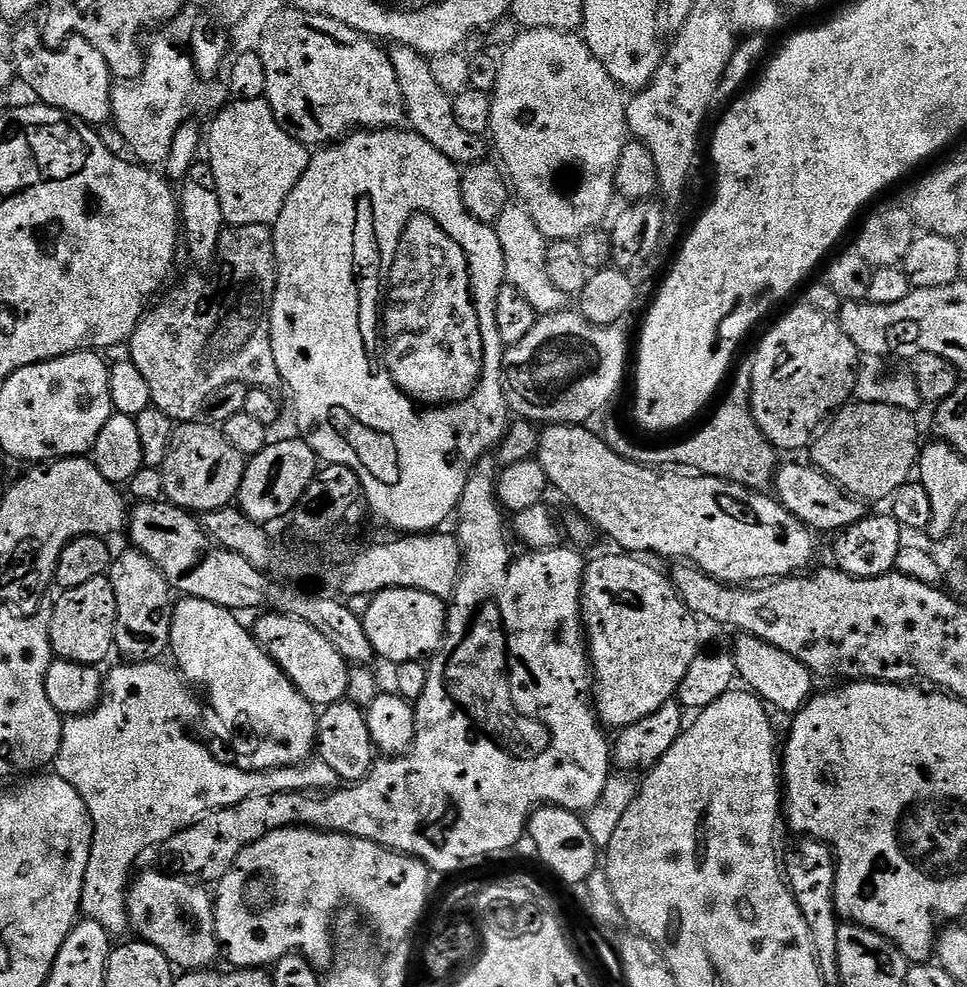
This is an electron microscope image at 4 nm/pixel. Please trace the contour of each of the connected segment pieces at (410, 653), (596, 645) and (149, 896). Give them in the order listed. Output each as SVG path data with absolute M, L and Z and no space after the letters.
M391 588L376 593L367 604L368 609L363 609L362 619L366 626L366 638L370 638L377 657L385 656L392 660L393 665L397 665L408 660L423 661L440 648L446 619L446 604L441 597L422 590Z
M616 554L620 556L600 556L597 560L589 559L584 569L584 593L580 596L580 614L584 622L586 633L586 643L588 646L588 658L592 666L594 677L594 707L597 717L605 729L619 730L628 728L634 722L642 722L654 710L658 710L667 700L673 699L680 691L682 678L686 678L686 670L690 670L690 662L702 651L700 644L700 628L697 617L682 602L682 598L676 593L676 587L672 584L667 575L664 576L656 568L651 568L648 564L643 564L643 559L632 554Z
M144 872L131 881L126 892L128 923L131 931L148 944L158 946L162 954L180 970L208 970L221 955L216 937L214 896L203 883L192 878L163 876L160 872Z

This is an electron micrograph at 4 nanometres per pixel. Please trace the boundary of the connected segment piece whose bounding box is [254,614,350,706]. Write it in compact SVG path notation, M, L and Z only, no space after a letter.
M264 614L254 627L256 641L268 652L268 657L276 663L290 678L292 685L313 704L327 706L338 704L348 694L348 661L306 622L296 620L293 616Z

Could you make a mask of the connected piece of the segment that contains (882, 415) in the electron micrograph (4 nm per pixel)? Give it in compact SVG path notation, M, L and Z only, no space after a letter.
M849 403L839 409L831 423L815 437L810 448L811 463L837 481L849 496L865 502L887 501L898 486L909 483L911 476L908 475L911 472L913 475L917 467L922 439L915 419L913 413L894 405Z

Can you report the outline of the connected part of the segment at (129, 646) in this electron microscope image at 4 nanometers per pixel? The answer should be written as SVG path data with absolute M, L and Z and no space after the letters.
M127 550L115 557L112 566L108 570L107 578L114 586L114 598L116 599L116 638L114 648L117 653L128 656L132 662L156 662L161 659L170 648L170 626L172 625L172 609L174 607L174 589L168 584L168 579L146 558L146 554L135 550Z

